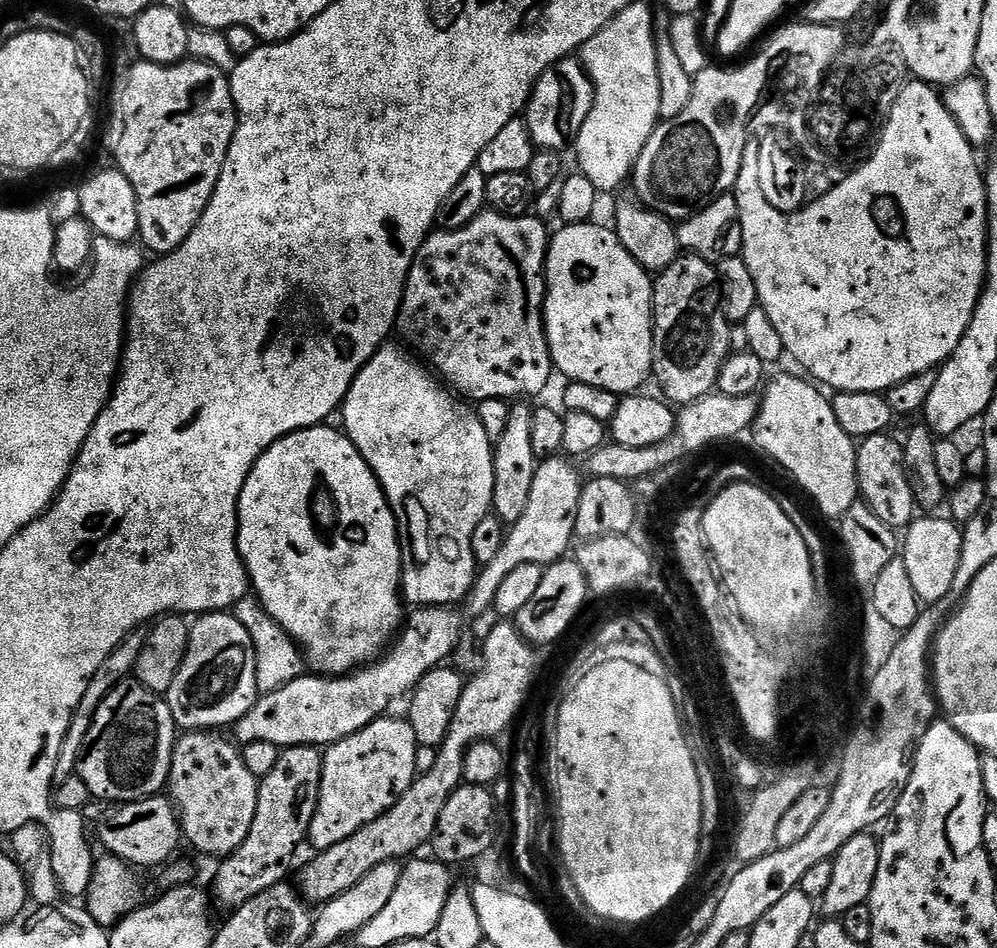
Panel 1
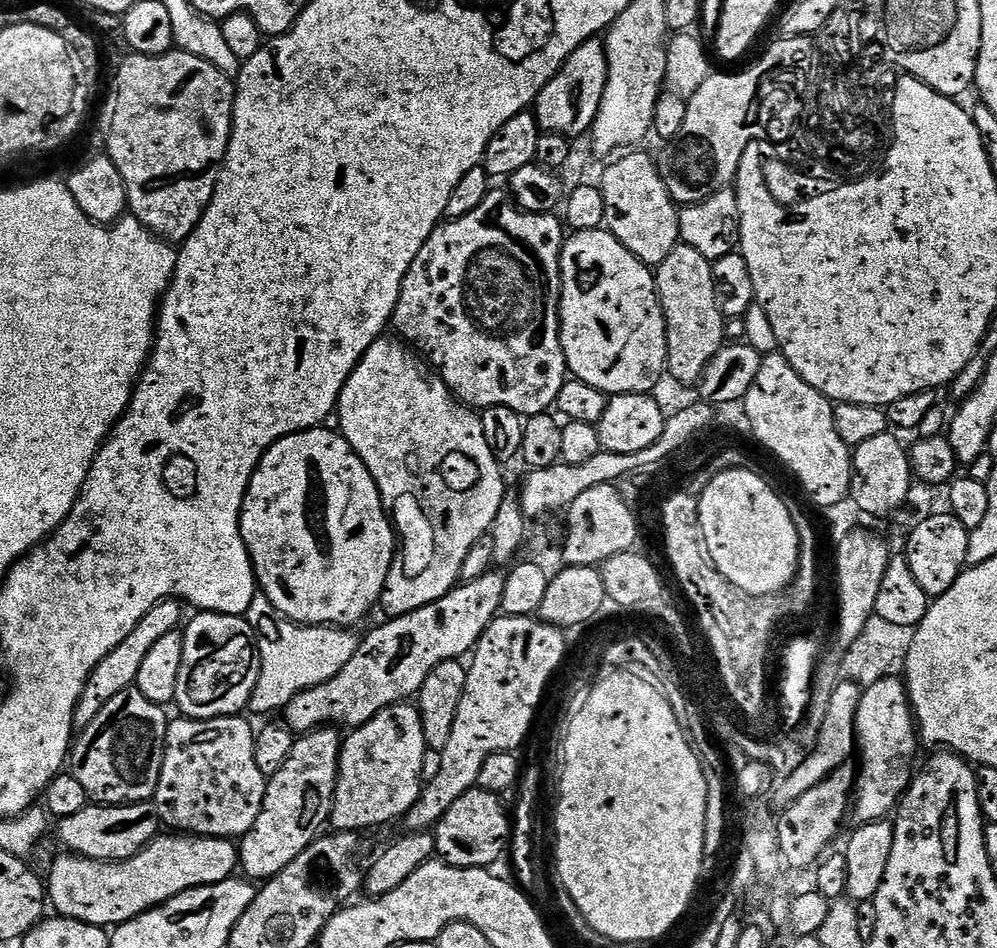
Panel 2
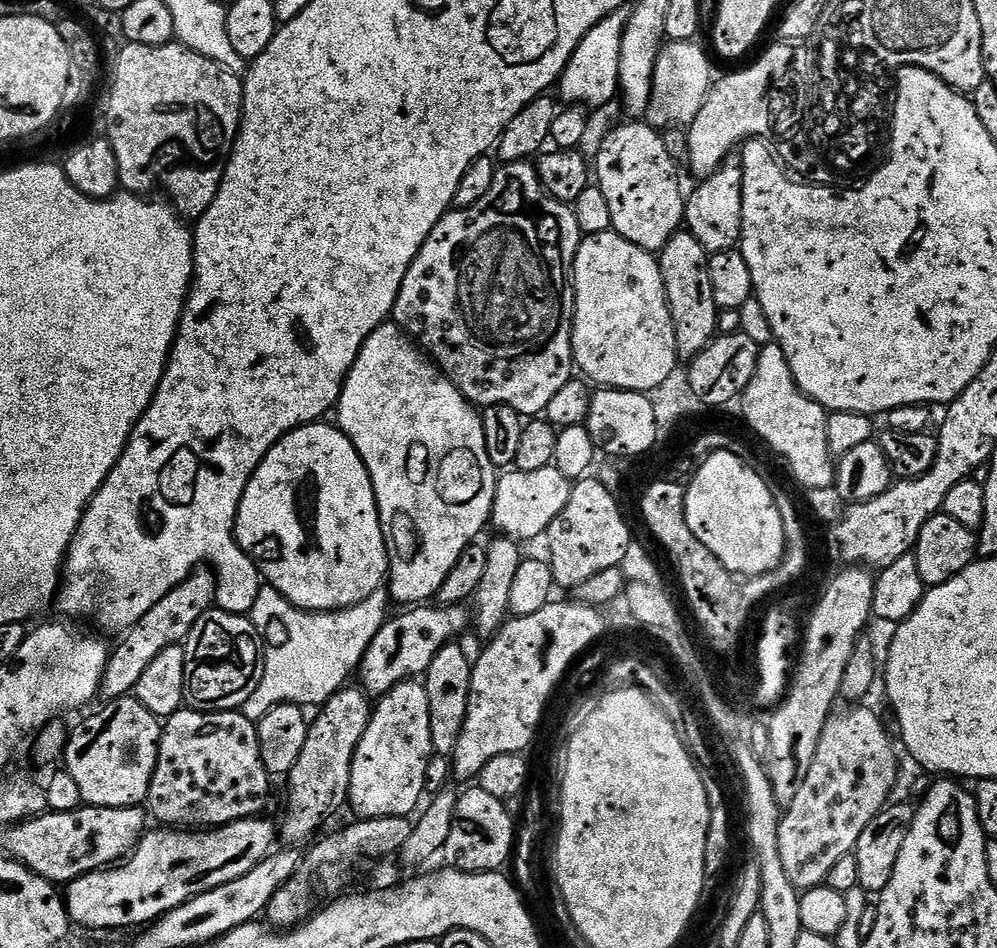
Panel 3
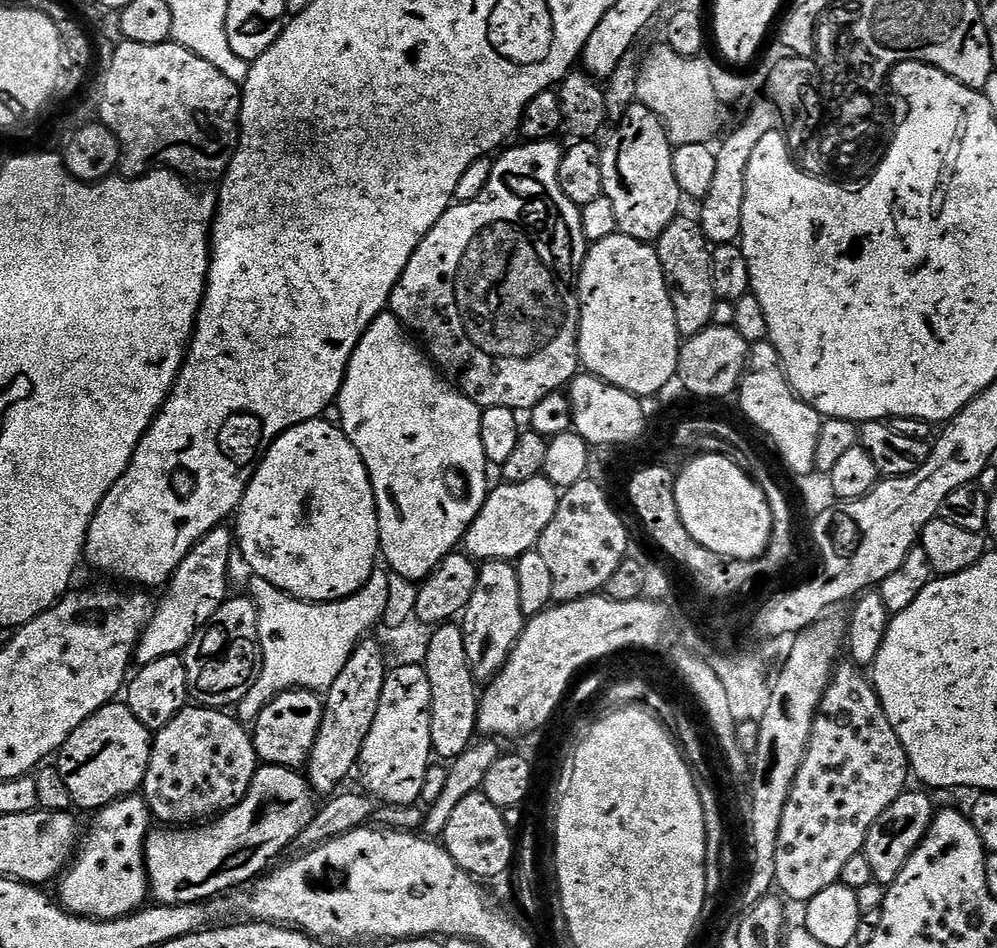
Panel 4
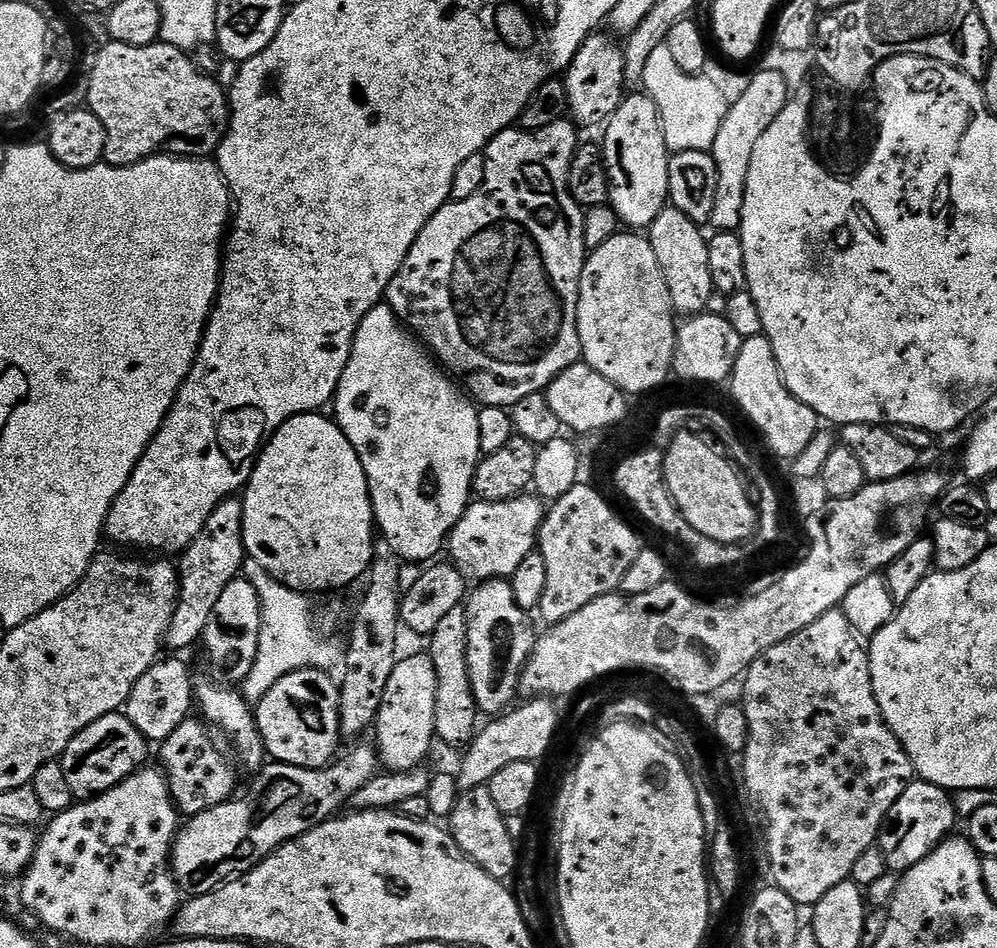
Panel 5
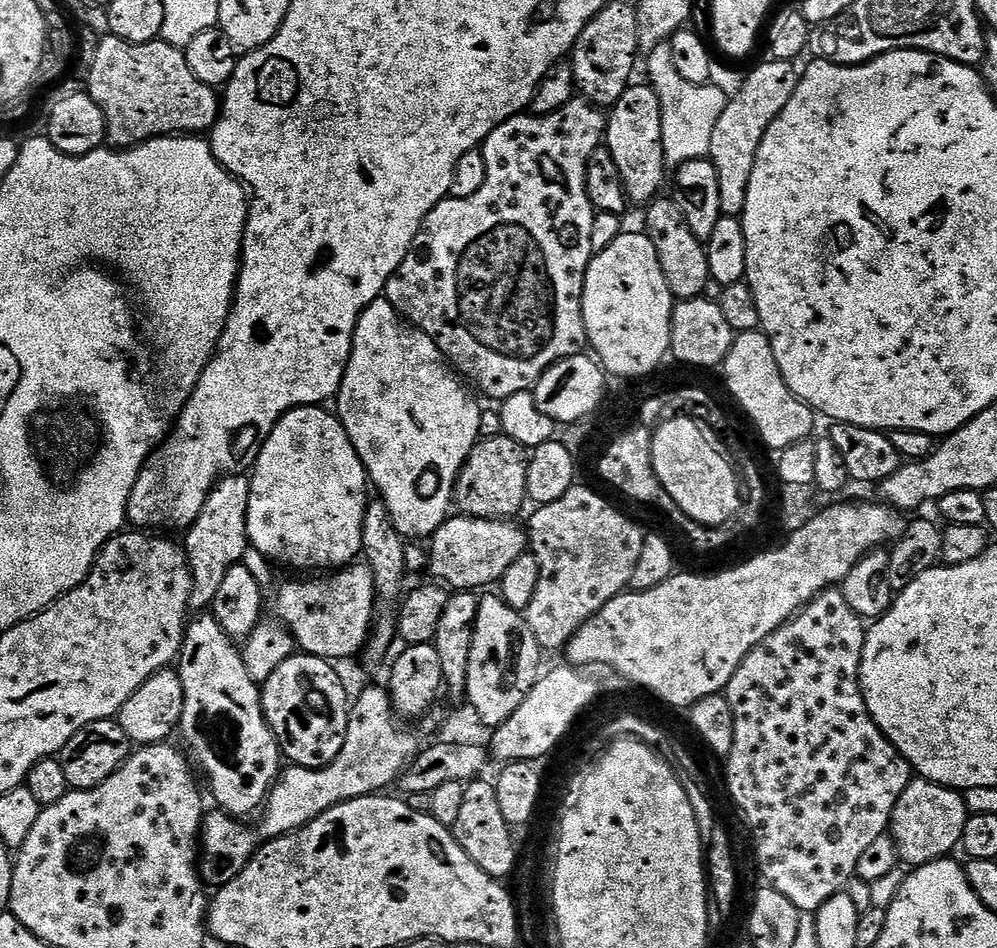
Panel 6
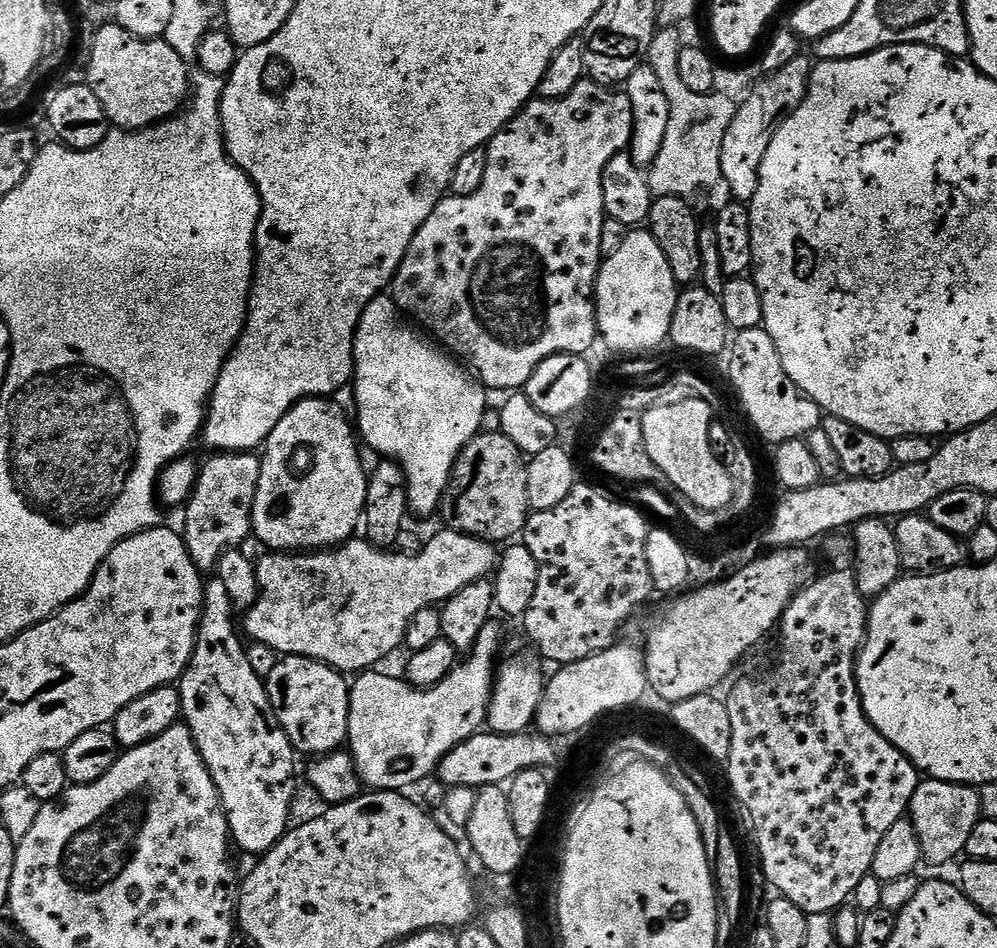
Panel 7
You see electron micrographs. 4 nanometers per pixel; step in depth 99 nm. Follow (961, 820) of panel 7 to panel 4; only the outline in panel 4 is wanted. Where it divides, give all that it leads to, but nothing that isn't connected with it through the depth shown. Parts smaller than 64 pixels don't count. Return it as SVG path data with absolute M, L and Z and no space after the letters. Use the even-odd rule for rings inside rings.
M906 790L901 796L894 798L894 802L890 802L890 806L882 810L878 822L870 826L870 834L866 834L863 854L870 858L870 870L875 883L887 886L896 881L910 854L914 854L914 850L923 842L928 827L932 825L934 807L929 793L924 790L912 791Z

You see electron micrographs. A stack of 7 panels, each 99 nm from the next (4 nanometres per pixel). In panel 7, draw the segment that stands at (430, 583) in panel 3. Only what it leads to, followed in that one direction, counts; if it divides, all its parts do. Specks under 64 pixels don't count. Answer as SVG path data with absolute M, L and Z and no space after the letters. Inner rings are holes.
M388 294L374 297L362 314L354 341L354 428L359 439L363 443L365 440L377 452L377 457L400 465L408 487L409 509L415 515L417 512L420 516L428 516L431 512L433 515L440 507L440 499L450 482L450 474L458 454L481 431L484 414L490 408L489 393L479 380L470 375L467 367L457 363L447 351L441 350L415 327L407 328L404 323L405 317Z

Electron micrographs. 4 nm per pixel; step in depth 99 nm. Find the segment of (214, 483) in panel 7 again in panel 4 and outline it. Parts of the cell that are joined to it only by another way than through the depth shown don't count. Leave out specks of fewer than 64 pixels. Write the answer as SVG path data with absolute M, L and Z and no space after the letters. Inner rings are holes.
M221 526L213 532L207 532L202 539L182 558L178 570L174 570L172 579L163 589L164 597L153 607L148 625L136 643L134 660L143 666L158 662L158 658L178 656L187 648L194 634L229 599L228 563L234 556L234 532L231 527Z

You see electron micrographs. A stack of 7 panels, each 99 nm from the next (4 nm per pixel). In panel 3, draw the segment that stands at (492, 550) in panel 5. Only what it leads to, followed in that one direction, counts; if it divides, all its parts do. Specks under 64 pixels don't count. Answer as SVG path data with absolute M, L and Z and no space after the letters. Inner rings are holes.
M554 466L542 470L530 470L529 472L505 471L496 482L492 519L490 521L491 527L493 529L496 527L500 531L497 533L501 537L517 542L532 540L535 536L543 537L548 531L550 522L554 522L554 518L558 518L558 514L562 514L566 502L570 502L572 485L573 481L568 480L566 474L562 474L562 470L558 470Z

